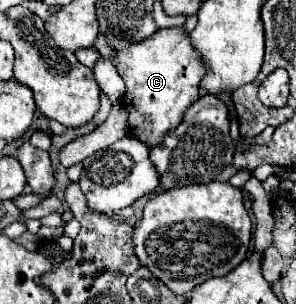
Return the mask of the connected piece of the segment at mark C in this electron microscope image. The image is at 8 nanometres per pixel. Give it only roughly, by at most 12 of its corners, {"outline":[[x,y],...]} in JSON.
{"outline":[[184,27],[116,53],[130,131],[148,147],[198,101]]}

